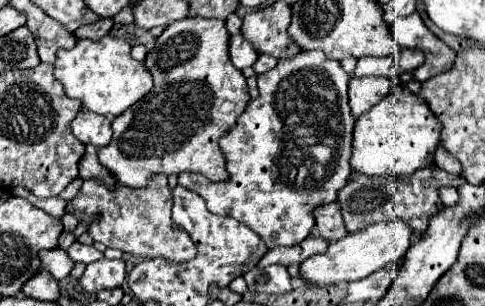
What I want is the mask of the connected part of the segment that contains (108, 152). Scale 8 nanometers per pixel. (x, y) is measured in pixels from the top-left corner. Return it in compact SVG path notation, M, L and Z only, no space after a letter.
M189 17L171 23L155 41L155 47L145 57L145 67L153 77L153 89L137 103L113 121L113 139L109 145L99 149L101 165L113 175L113 179L127 187L141 187L153 173L179 175L183 171L195 171L205 175L209 181L229 179L225 169L223 153L217 145L219 137L231 129L237 117L249 103L247 83L239 69L233 69L229 61L229 33L221 19Z

